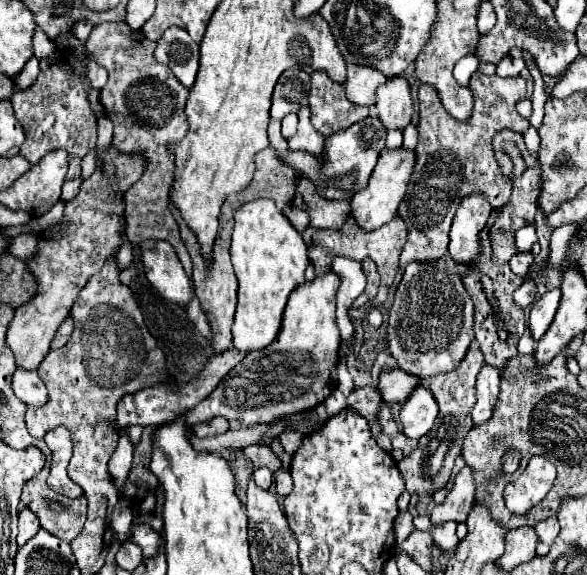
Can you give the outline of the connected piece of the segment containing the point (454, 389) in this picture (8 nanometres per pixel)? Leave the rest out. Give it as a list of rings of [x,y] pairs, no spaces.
[[[471,345],[467,349],[467,357],[463,357],[463,363],[459,363],[459,367],[429,379],[429,389],[435,395],[435,401],[439,405],[439,415],[437,415],[431,431],[419,439],[417,449],[411,455],[407,455],[403,461],[397,463],[399,473],[401,473],[409,493],[433,495],[437,489],[441,489],[449,481],[453,461],[461,453],[465,435],[473,427],[471,407],[475,405],[475,379],[477,379],[477,373],[481,371],[481,367],[483,367],[483,353],[479,347]]]

